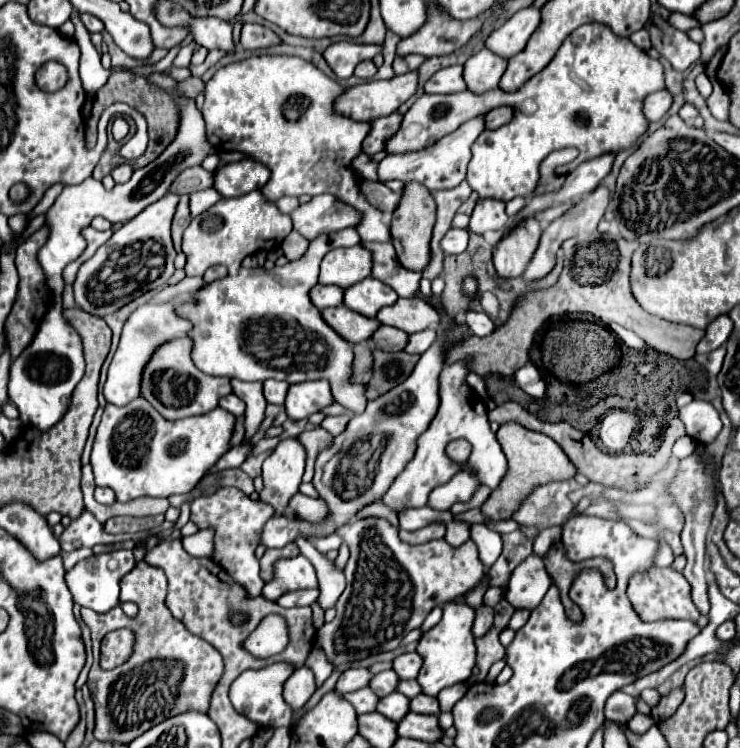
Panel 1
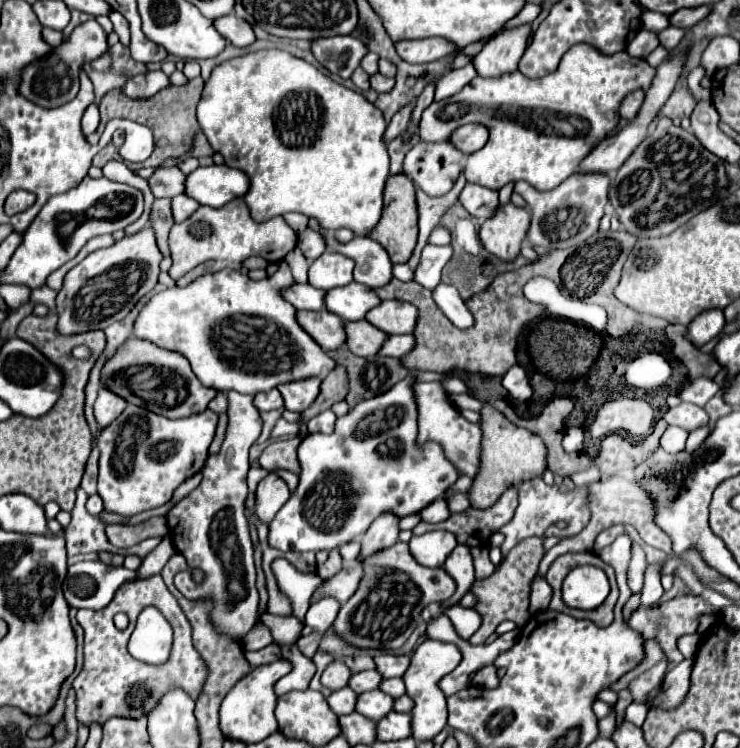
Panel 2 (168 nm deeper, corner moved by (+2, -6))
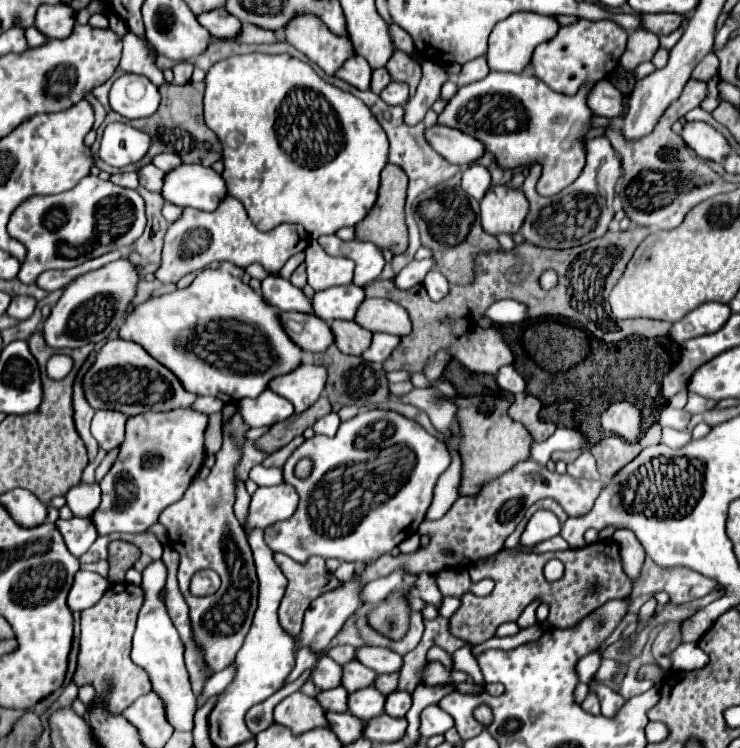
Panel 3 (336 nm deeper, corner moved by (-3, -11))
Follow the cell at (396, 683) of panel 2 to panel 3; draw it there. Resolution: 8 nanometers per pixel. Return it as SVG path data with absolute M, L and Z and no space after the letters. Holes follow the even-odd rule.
M393 674L393 676L377 676L377 680L375 680L373 686L379 688L385 696L389 696L391 692L397 690L397 686L399 686L399 676L397 676L397 674Z

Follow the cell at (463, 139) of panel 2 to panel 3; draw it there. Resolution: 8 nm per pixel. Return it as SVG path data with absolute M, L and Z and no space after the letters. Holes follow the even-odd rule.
M435 124L433 128L429 128L429 132L425 132L425 136L443 158L459 166L477 162L485 154L485 144L481 144L481 140L449 126Z

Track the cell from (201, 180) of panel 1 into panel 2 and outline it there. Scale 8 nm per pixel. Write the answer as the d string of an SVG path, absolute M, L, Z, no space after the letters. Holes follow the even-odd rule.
M158 167L150 175L148 185L154 197L174 197L184 193L184 179L186 175L178 171L178 167Z

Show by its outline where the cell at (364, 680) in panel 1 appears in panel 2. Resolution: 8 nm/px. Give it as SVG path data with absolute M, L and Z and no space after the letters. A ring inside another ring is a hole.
M332 661L332 663L324 669L324 673L322 673L322 677L320 677L320 683L322 683L324 687L336 691L336 689L346 687L346 685L348 685L348 679L350 679L348 667L346 667L342 661Z

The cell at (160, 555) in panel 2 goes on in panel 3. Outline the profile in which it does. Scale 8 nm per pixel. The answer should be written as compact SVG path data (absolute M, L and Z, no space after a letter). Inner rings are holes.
M163 560L151 562L143 570L143 582L141 588L145 592L145 602L139 612L137 620L137 630L133 636L133 650L131 650L131 660L141 666L153 684L153 692L163 700L165 706L165 718L177 732L191 732L193 730L193 716L197 712L197 698L193 696L189 676L185 670L183 662L183 644L179 638L179 632L175 624L171 622L165 604L159 600L159 592L163 590L167 580L167 568Z

